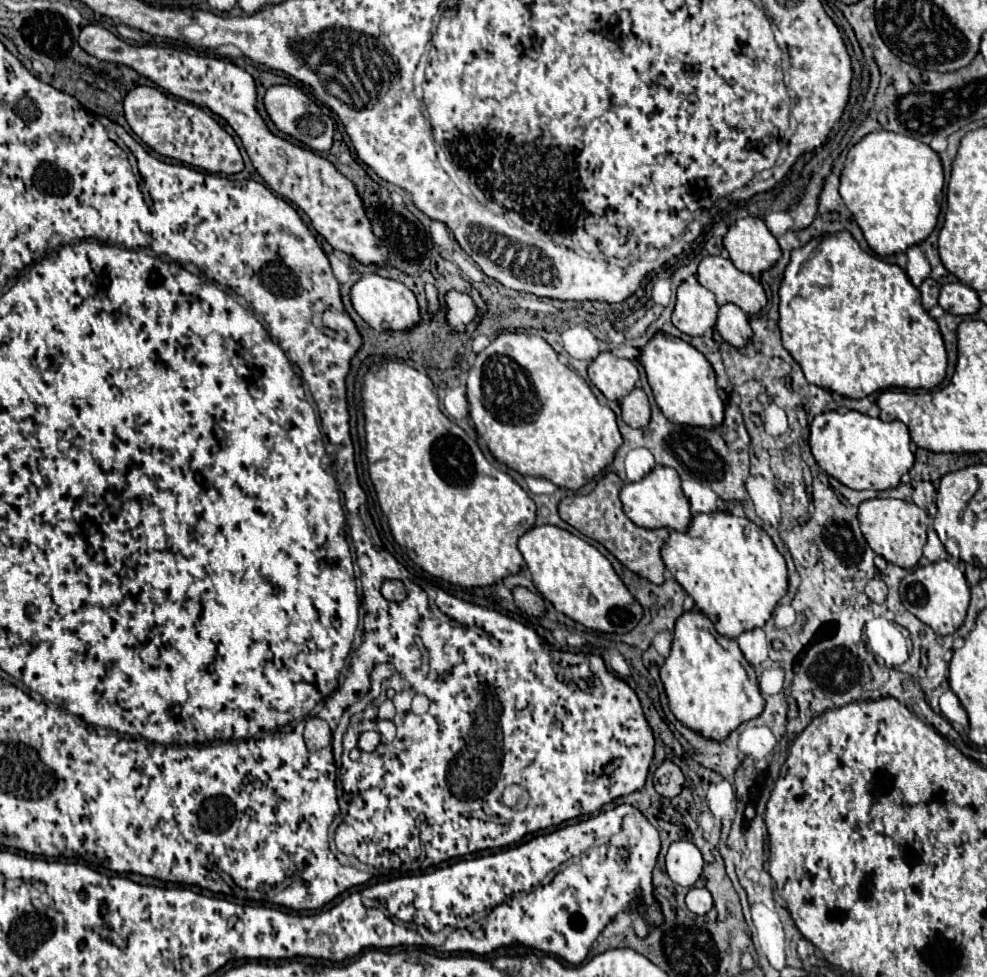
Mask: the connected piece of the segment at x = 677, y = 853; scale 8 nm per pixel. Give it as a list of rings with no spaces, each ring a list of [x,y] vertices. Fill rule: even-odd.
[[[674,842],[666,854],[666,872],[680,886],[694,886],[702,874],[702,854],[692,842]]]

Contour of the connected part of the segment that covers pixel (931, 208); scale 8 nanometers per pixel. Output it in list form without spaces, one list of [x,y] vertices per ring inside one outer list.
[[[886,130],[872,132],[864,136],[856,146],[852,146],[846,154],[846,166],[840,176],[840,196],[844,198],[856,224],[860,226],[868,246],[880,256],[906,252],[910,246],[924,242],[932,234],[940,214],[942,188],[944,172],[938,154],[920,140]]]

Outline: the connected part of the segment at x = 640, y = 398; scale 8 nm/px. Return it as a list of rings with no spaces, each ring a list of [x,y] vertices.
[[[634,388],[622,402],[622,420],[632,428],[644,428],[650,422],[650,402],[644,390]]]

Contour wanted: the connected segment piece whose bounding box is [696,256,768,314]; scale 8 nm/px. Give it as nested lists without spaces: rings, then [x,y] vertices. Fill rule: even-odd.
[[[724,256],[702,258],[696,274],[698,282],[716,296],[716,304],[736,304],[746,314],[756,314],[766,306],[766,294],[758,280],[740,272]]]

